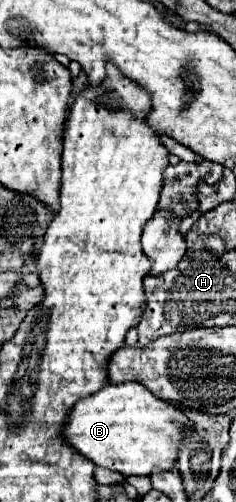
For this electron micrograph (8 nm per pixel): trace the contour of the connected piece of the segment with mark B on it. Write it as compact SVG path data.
M137 382L107 384L99 392L81 398L69 410L63 440L93 464L125 476L149 476L157 470L173 470L181 430L191 426L173 404L155 398Z

